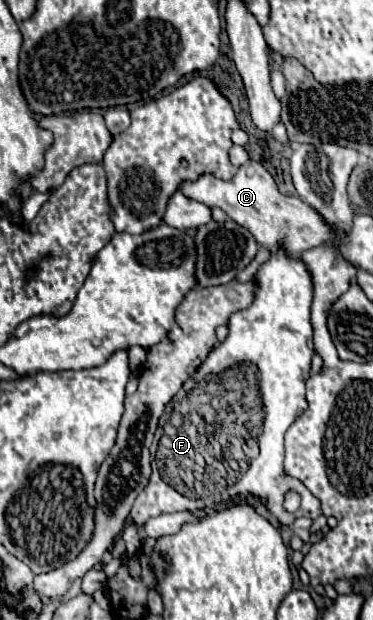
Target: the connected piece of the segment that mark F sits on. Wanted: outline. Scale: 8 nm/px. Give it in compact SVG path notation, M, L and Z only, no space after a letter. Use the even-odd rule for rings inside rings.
M280 250L272 254L272 258L258 268L256 284L258 284L258 290L256 290L256 298L252 306L230 316L228 338L208 354L206 362L198 368L198 372L168 402L164 412L166 424L160 426L156 434L158 448L156 448L154 460L158 470L152 472L148 486L136 498L130 512L136 524L144 524L150 516L160 516L164 512L202 510L204 506L226 502L234 498L236 494L258 496L264 502L264 506L284 526L290 526L300 516L318 518L322 514L320 500L298 478L284 474L284 466L282 466L284 434L288 426L308 408L306 380L310 376L310 358L314 354L312 324L310 324L310 304L312 304L310 272L302 260L288 258ZM190 476L194 476L192 480L196 480L198 484L206 484L206 478L208 478L208 480L218 480L220 488L222 488L222 482L224 484L228 482L228 486L224 486L220 494L212 494L212 498L190 498ZM288 490L296 490L302 496L302 504L298 512L294 514L282 508L284 492Z

